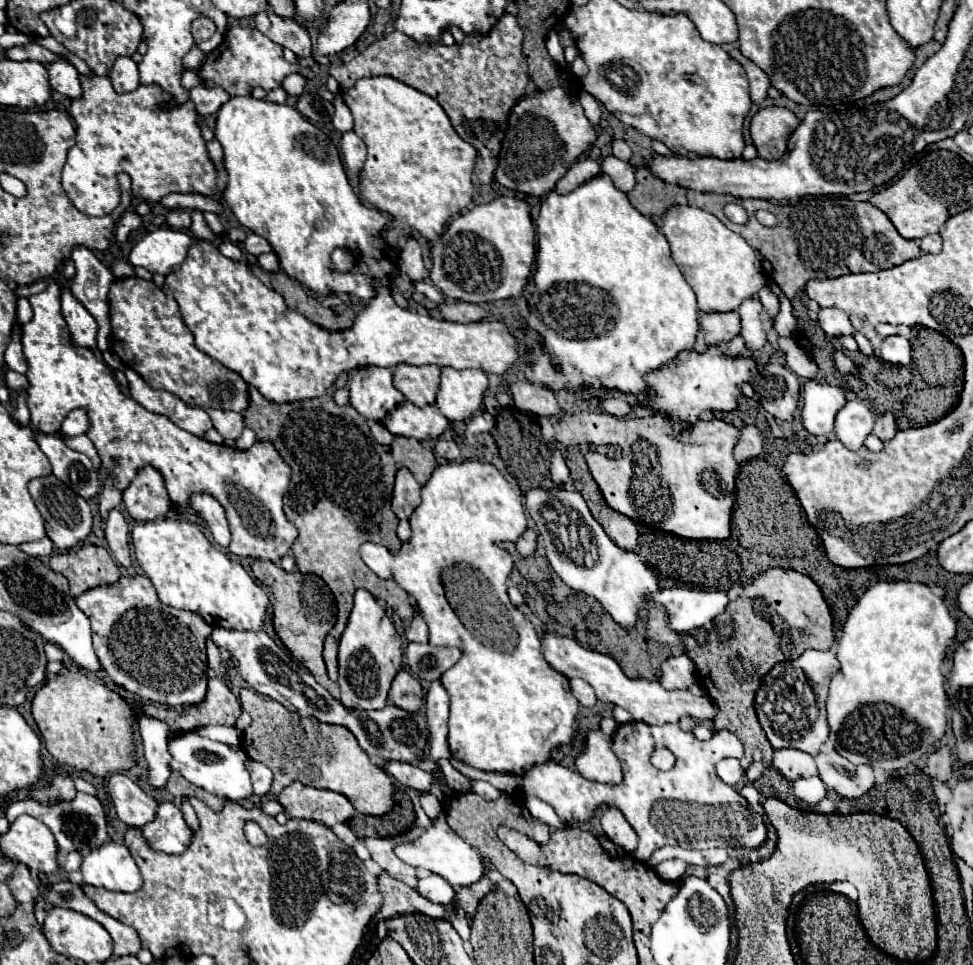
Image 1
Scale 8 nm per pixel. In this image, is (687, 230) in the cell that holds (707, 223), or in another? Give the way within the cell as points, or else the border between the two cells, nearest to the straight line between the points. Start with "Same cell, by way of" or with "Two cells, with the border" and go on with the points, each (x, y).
Same cell, by way of (697, 224)

